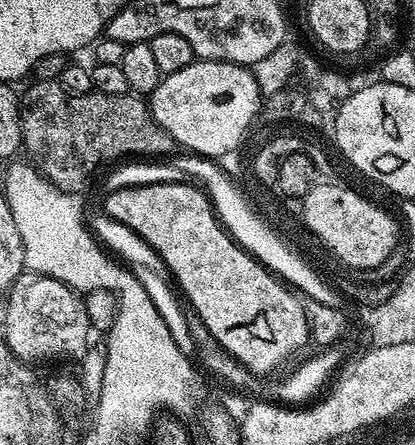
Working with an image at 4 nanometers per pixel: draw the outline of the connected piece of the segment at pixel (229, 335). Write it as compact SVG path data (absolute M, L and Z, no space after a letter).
M187 182L182 184L143 184L140 187L121 187L116 191L109 191L103 197L103 213L109 215L110 218L117 219L118 222L124 223L130 230L137 232L144 239L149 246L163 260L163 267L172 271L174 279L180 283L180 288L184 291L186 299L192 303L192 308L196 311L196 316L201 320L202 328L209 332L227 352L227 355L236 359L239 364L243 364L245 368L255 374L263 374L262 372L272 372L280 363L283 362L287 356L292 356L304 343L308 344L310 337L308 331L307 320L304 315L304 306L301 301L296 301L298 298L295 291L289 290L275 275L260 263L259 260L253 259L248 252L244 251L239 244L228 234L222 227L220 220L213 209L213 205L207 195L195 183Z

